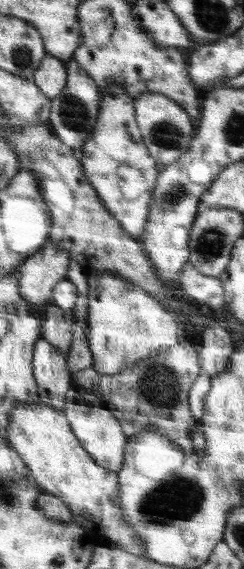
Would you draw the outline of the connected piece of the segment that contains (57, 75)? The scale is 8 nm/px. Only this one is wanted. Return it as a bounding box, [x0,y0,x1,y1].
[30,54,69,100]

